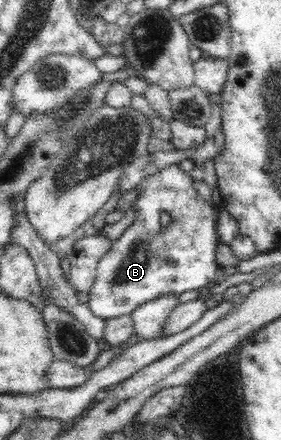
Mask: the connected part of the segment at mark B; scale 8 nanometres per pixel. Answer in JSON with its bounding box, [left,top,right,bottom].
[88,164,219,321]

